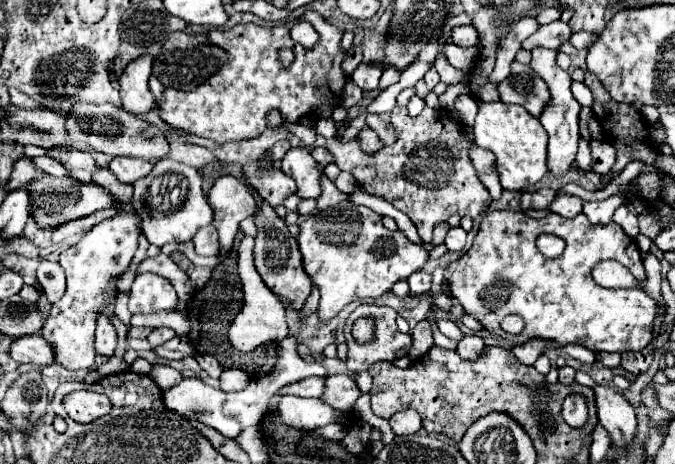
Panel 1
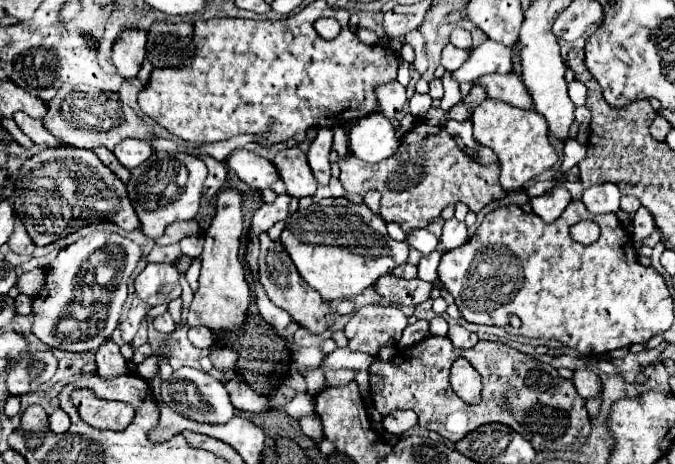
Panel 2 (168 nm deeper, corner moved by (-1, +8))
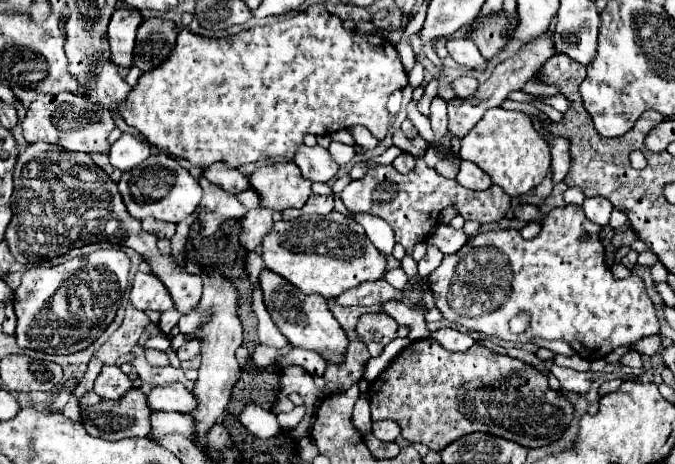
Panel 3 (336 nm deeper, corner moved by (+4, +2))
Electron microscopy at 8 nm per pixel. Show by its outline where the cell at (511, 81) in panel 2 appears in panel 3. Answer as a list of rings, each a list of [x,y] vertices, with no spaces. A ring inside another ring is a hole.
[[[458,77],[450,87],[454,89],[456,97],[470,97],[476,93],[478,81],[474,77]]]

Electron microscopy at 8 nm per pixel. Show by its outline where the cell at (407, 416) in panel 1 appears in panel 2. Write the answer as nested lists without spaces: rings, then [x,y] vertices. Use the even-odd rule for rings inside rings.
[[[393,411],[391,415],[383,417],[381,425],[385,431],[389,431],[393,435],[401,435],[401,433],[409,431],[413,425],[417,425],[417,415],[413,411]]]

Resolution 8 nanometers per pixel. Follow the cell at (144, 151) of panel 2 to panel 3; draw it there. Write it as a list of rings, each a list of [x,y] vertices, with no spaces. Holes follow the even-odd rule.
[[[124,133],[124,135],[112,145],[112,149],[110,149],[110,153],[108,153],[110,165],[116,167],[116,169],[120,169],[120,171],[128,171],[128,169],[136,167],[136,165],[142,163],[148,155],[150,155],[150,149],[148,149],[142,141],[134,139],[134,137],[128,135],[128,133]]]

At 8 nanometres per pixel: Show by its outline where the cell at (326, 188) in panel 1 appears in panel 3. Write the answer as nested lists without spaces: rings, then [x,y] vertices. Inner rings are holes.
[[[302,145],[294,157],[294,163],[300,167],[302,175],[310,181],[328,183],[338,173],[338,165],[332,161],[330,153],[320,145],[314,145],[314,147]]]

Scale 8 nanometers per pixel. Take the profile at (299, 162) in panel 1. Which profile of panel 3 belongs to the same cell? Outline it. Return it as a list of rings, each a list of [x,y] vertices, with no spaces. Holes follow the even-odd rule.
[[[294,161],[270,163],[250,175],[250,185],[262,195],[262,207],[284,211],[288,207],[300,209],[310,197],[310,181],[302,177]]]

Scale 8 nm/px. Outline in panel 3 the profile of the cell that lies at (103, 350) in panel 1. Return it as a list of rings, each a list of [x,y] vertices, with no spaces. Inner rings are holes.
[[[104,365],[94,381],[94,391],[104,399],[118,399],[132,391],[132,387],[132,379],[124,375],[122,369],[116,365]]]

